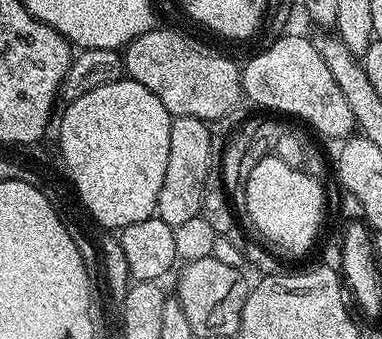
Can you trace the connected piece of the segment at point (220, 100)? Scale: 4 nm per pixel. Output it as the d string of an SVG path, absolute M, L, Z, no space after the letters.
M159 27L142 33L133 43L123 48L127 78L150 89L150 93L154 93L154 97L158 97L158 101L162 101L162 105L166 105L166 109L174 117L181 115L211 121L235 112L236 102L241 102L242 99L242 71L238 63L236 67L234 60L227 59L226 56L219 55L216 51L211 51L206 44L199 43L198 40L191 39L190 36L183 35L180 31Z

